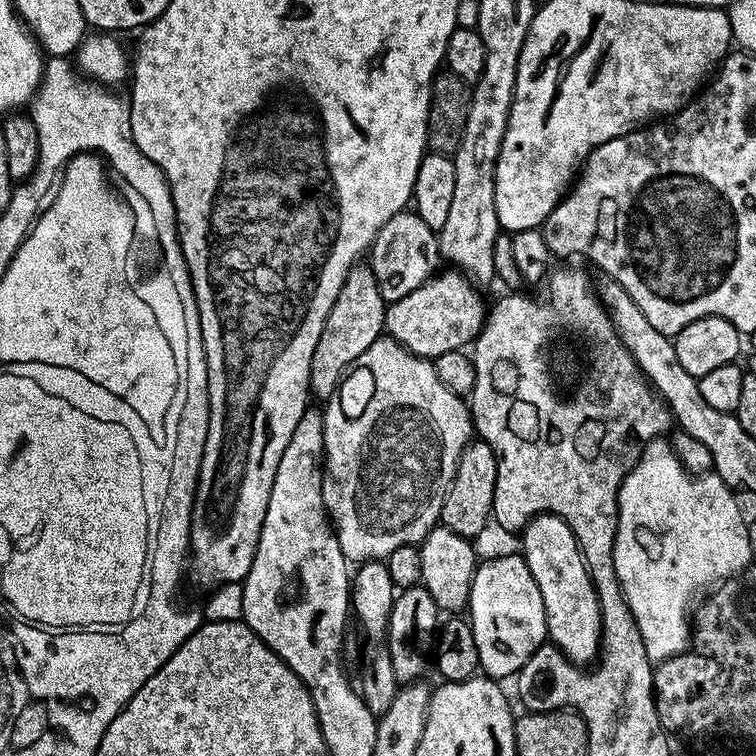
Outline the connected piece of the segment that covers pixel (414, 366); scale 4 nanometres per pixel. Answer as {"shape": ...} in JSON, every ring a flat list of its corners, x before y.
{"shape":[[381,338,373,342,370,350,362,350,358,354,356,363,348,369,341,379,338,389,338,401,340,400,340,412,324,412,324,481,322,482,322,498,324,509,328,512,328,519,338,538,338,546,342,550,344,559,349,562,367,562,369,560,387,561,398,546,419,545,426,538,431,528,437,527,442,502,446,498,449,486,456,476,456,467,460,461,462,450,470,443,474,436,474,425,469,405,465,397,454,394,438,378,436,365,427,356,416,356,410,350,406,350,391,338]]}

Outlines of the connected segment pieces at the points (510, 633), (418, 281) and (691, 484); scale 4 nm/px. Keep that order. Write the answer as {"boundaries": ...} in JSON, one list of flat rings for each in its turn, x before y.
{"boundaries":[[[523,555,496,556,477,563,468,595,467,619,478,645,480,672,489,678,515,677,530,657,537,655,548,640,546,610,538,582,530,574]],[[412,210,394,214,390,222,381,226,376,239,372,241,371,256,370,267,378,282,378,290,386,302,406,298,406,294,418,290,418,286,437,275,442,264,437,233,426,226,426,222,422,222,422,218]],[[657,438,648,444,645,444,638,462,626,474,626,478,620,487,620,505,618,506,618,530,616,531,616,541,614,542,614,570,618,570,618,582,622,586,624,596,628,600,630,610,636,616,638,622,638,630,642,630,642,638,646,642,646,654,653,658,661,658,668,660,672,656,678,655,685,651,686,640,684,644,684,624,686,628,686,616,684,620,684,611,691,613,693,611,694,599,692,595,699,597,700,584,704,590,711,589,717,583,716,576,720,576,721,581,730,580,733,577,734,570,743,570,753,563,753,555,748,547,748,531,746,530,746,522,742,522,742,510,738,510,738,502,733,500,732,492,726,486,726,482,722,482,720,476,715,475,712,480,699,480,696,476,691,476,684,469,682,461,676,457,676,452,672,448,668,448,667,439]]]}

